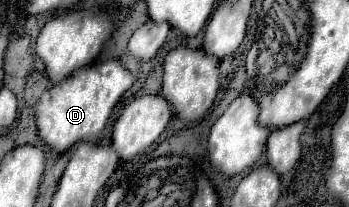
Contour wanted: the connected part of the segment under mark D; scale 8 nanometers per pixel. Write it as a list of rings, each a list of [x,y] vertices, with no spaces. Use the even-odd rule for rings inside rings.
[[[117,59],[93,63],[75,71],[69,79],[41,95],[35,109],[39,139],[55,153],[65,153],[81,139],[95,139],[103,131],[115,103],[133,83],[135,77]]]

